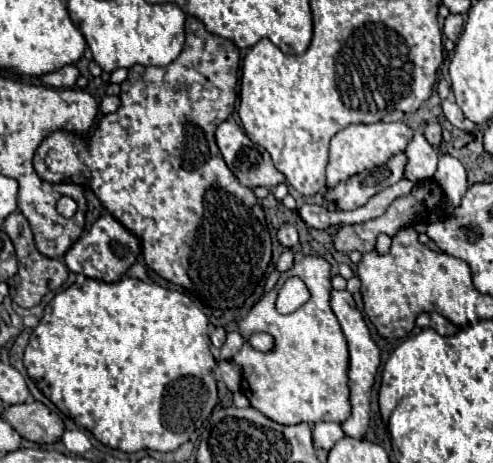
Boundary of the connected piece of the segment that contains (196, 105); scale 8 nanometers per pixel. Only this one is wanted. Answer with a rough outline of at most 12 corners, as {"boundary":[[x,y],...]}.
{"boundary":[[186,18],[130,68],[84,148],[34,154],[88,186],[164,280],[210,308],[260,284],[262,206],[214,140],[238,48]]}

